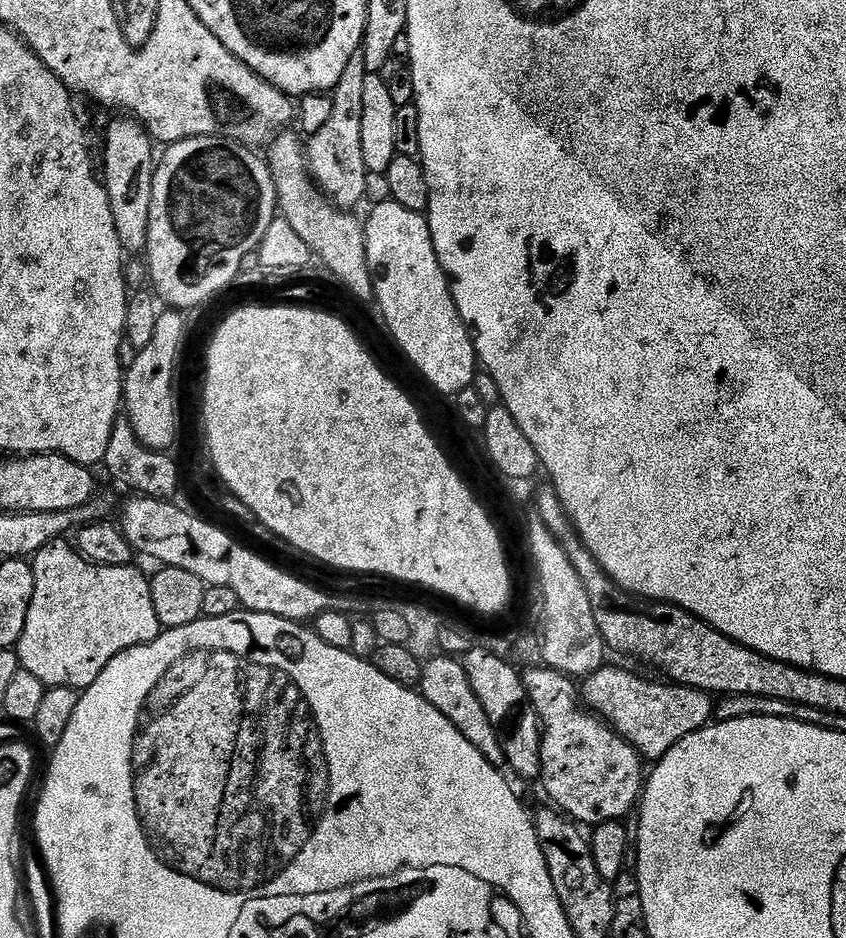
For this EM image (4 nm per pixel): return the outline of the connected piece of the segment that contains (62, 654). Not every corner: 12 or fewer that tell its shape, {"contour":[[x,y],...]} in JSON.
{"contour":[[64,542],[31,561],[14,651],[48,688],[89,688],[162,631],[136,566]]}

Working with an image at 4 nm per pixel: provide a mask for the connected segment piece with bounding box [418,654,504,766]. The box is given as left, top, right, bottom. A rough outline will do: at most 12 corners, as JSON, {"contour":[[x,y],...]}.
{"contour":[[437,654],[418,691],[486,758],[504,764],[502,742],[459,659]]}

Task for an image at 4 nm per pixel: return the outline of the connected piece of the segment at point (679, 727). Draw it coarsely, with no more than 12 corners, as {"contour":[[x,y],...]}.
{"contour":[[605,666],[582,700],[645,761],[713,723],[713,693]]}

